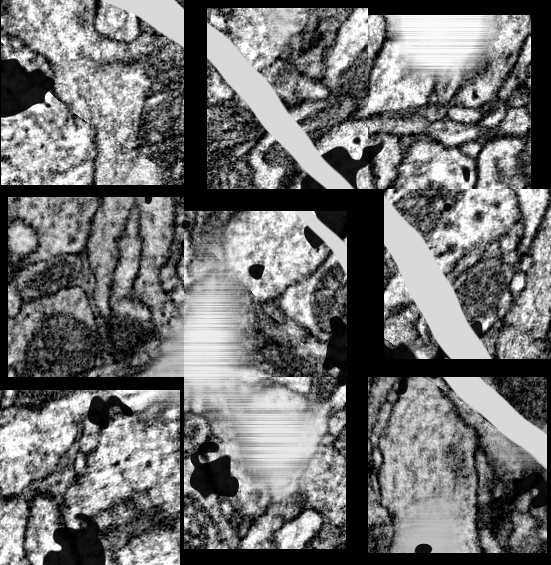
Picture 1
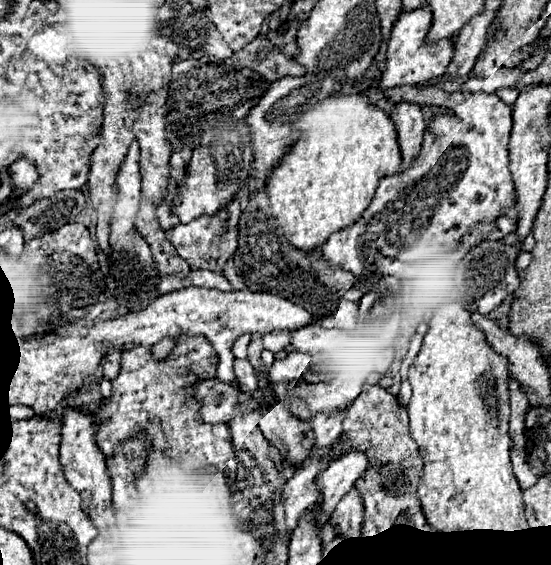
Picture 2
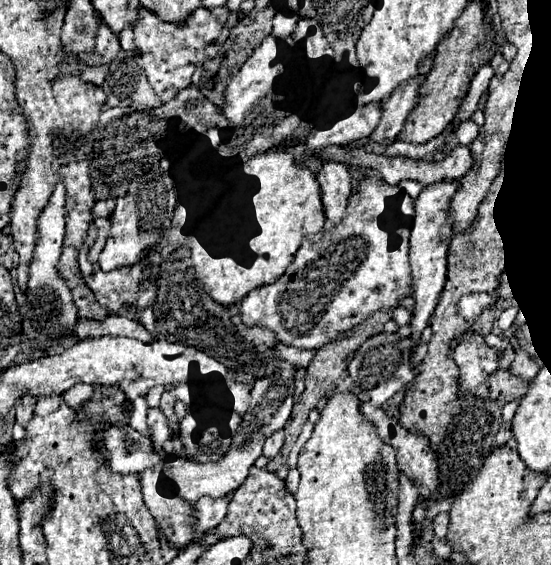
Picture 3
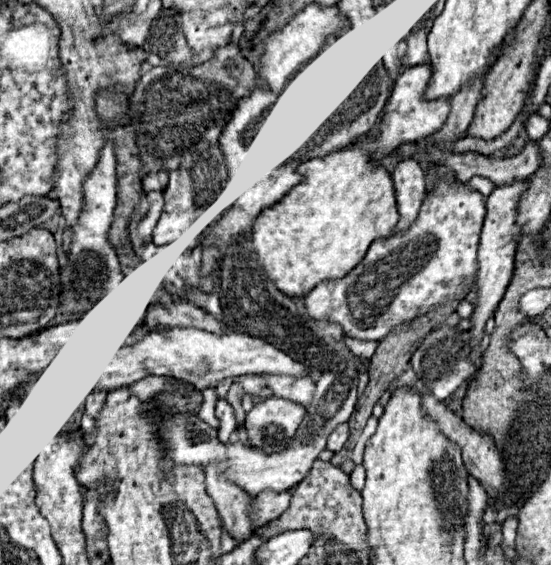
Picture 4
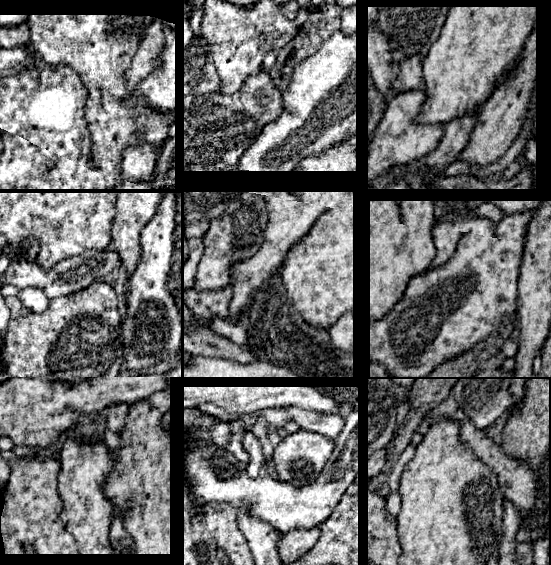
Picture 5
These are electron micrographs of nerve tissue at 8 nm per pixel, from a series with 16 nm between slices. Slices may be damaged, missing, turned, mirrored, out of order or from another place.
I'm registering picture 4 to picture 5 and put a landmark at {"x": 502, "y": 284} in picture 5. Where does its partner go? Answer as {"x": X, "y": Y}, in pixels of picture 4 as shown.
{"x": 462, "y": 248}

